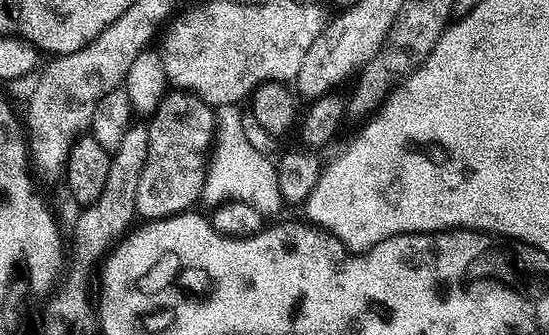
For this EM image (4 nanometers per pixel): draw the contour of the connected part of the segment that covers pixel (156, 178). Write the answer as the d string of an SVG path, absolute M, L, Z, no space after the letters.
M171 91L164 97L157 111L146 122L149 135L149 155L145 155L145 167L141 170L141 180L137 182L136 214L144 222L160 221L166 217L175 217L192 208L194 201L203 196L203 184L207 174L207 162L211 146L215 140L216 110L205 104L197 95L186 91Z

